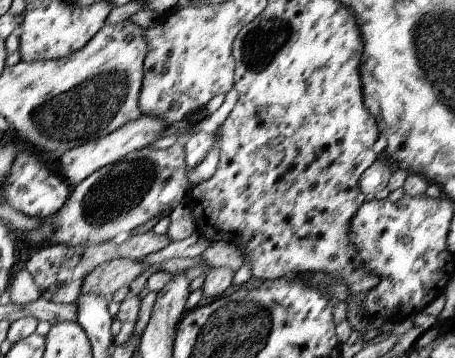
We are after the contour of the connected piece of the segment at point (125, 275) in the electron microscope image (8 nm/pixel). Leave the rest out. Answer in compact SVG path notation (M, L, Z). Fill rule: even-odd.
M125 258L103 262L86 275L81 295L96 293L109 298L116 290L129 287L149 265L151 264L145 264L141 260L133 261Z

